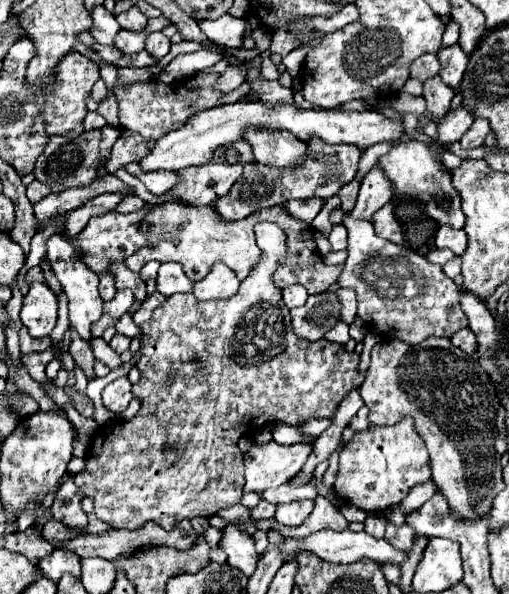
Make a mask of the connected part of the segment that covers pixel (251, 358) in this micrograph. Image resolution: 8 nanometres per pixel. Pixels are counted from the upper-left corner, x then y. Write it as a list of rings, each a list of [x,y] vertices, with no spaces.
[[[269,222],[258,223],[254,227],[254,232],[257,245],[262,250],[262,262],[252,270],[252,274],[242,281],[238,294],[234,294],[228,300],[210,300],[210,302],[198,302],[192,294],[176,294],[176,296],[166,298],[164,304],[160,304],[154,310],[152,318],[140,326],[140,352],[142,354],[136,360],[136,368],[140,370],[140,380],[136,384],[132,384],[132,394],[134,394],[134,398],[140,400],[140,410],[134,416],[134,420],[122,422],[118,432],[114,432],[114,436],[112,436],[112,433],[110,433],[110,436],[106,436],[106,428],[98,428],[94,432],[92,440],[90,440],[90,448],[88,448],[88,454],[86,454],[86,460],[84,460],[84,468],[74,476],[76,486],[86,496],[90,496],[94,500],[96,518],[110,524],[112,528],[136,530],[136,528],[144,526],[146,522],[156,522],[164,530],[174,530],[176,524],[184,518],[194,518],[194,516],[210,518],[216,512],[238,504],[240,498],[242,498],[242,488],[244,488],[244,462],[242,462],[242,452],[238,450],[236,442],[242,436],[258,432],[270,422],[286,422],[286,424],[298,426],[300,422],[304,422],[308,418],[332,418],[338,404],[352,390],[360,388],[360,384],[366,378],[362,372],[358,372],[360,354],[346,352],[340,344],[332,344],[328,340],[318,340],[316,344],[308,344],[292,332],[292,328],[290,328],[290,310],[286,308],[286,304],[282,304],[282,294],[276,288],[276,284],[272,284],[272,272],[276,270],[276,264],[280,262],[280,258],[286,256],[286,236],[276,224]]]

